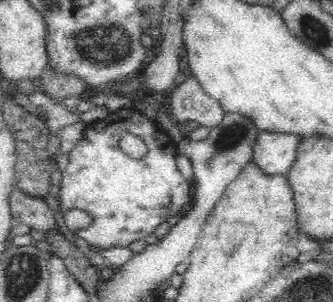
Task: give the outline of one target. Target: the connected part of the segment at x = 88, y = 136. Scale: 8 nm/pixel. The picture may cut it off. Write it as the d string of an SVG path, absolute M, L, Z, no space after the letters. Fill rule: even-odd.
M133 105L110 112L105 118L89 123L78 144L68 152L70 161L59 186L58 212L63 216L66 211L81 208L93 216L89 227L75 231L75 235L86 240L90 246L109 249L111 246L129 246L133 240L144 239L158 224L165 222L168 216L181 215L181 210L191 202L191 182L179 172L175 163L176 154L177 147L169 136L161 132L152 119L134 109ZM124 134L133 134L147 145L148 151L143 158L133 160L120 151L119 141Z

